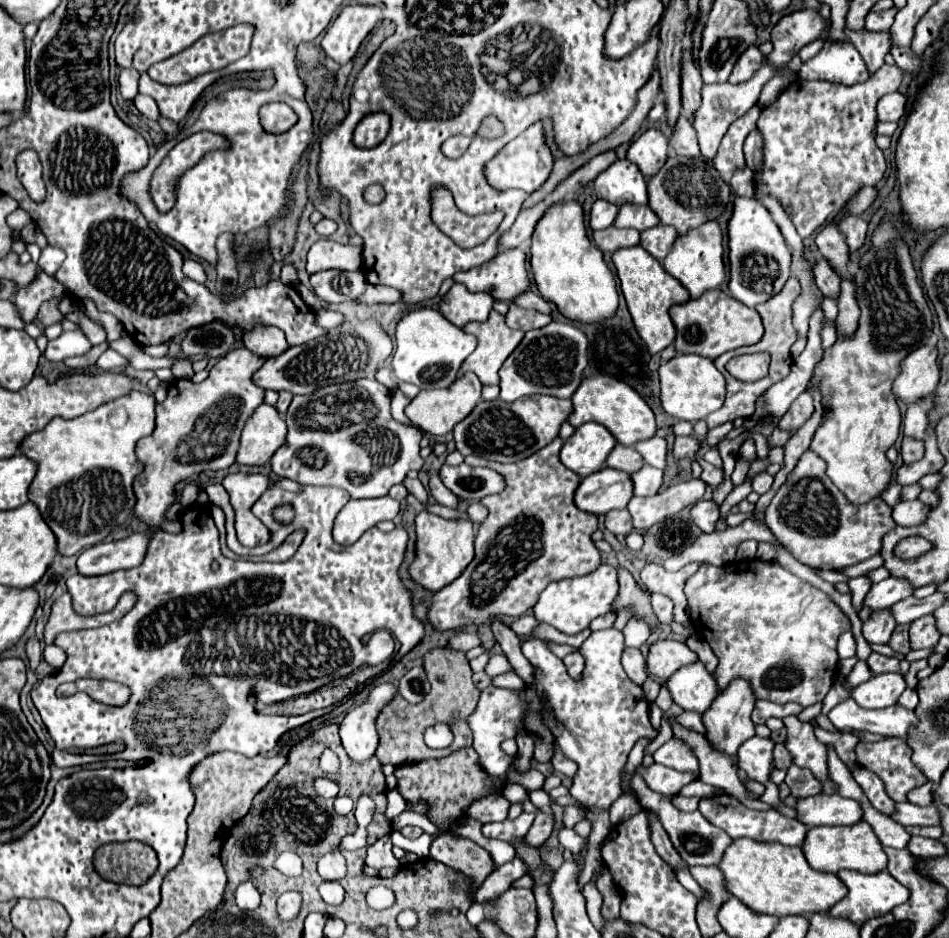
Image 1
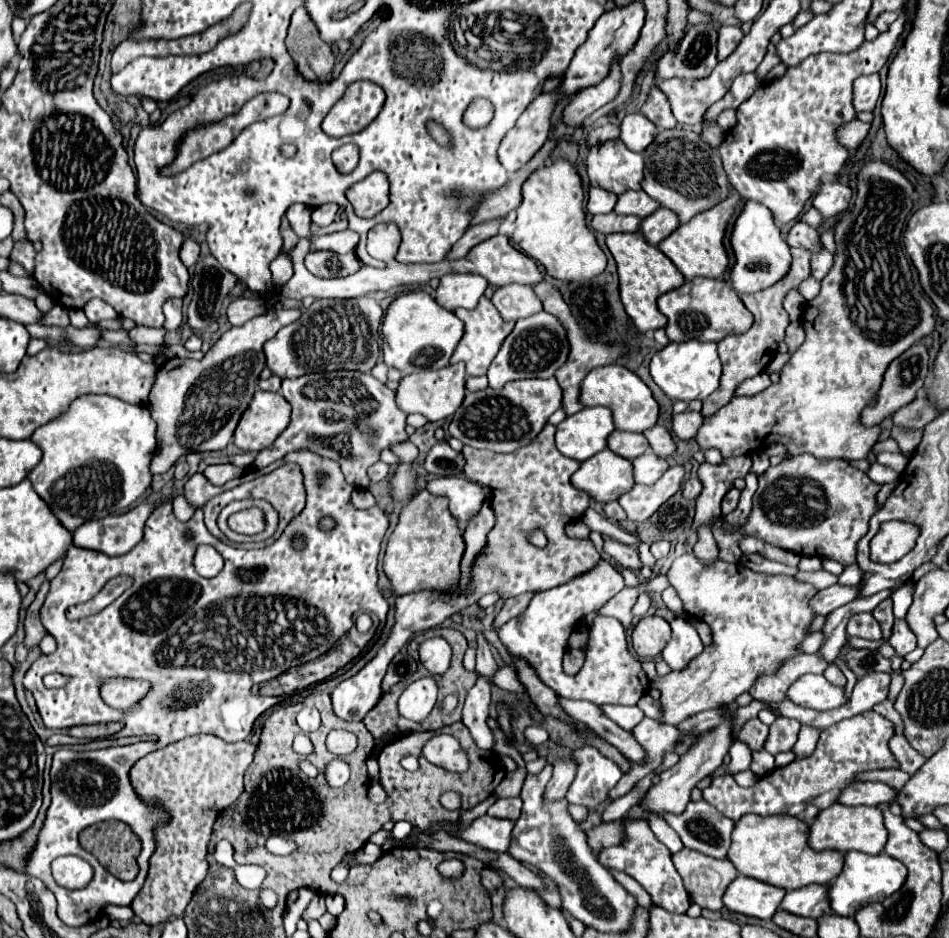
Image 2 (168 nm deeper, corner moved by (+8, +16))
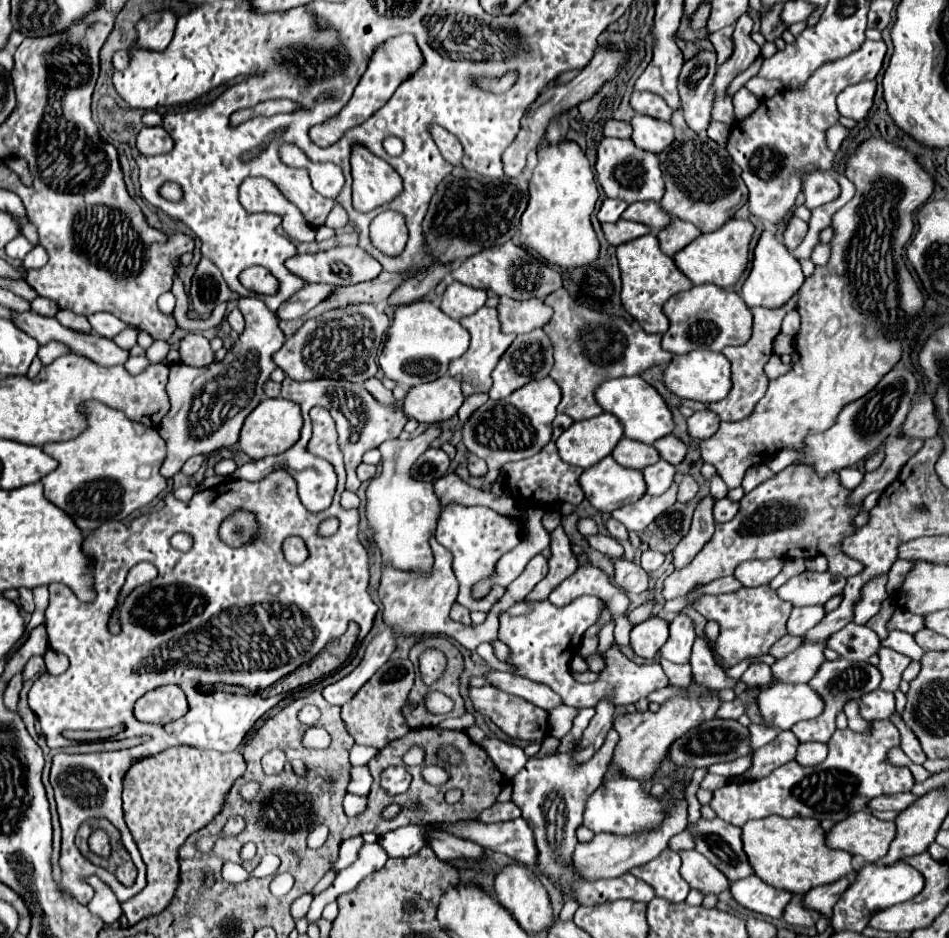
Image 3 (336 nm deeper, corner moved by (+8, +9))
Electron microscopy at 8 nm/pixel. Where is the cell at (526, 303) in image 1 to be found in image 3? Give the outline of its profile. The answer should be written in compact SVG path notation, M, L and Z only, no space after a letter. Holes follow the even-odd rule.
M565 289L547 295L545 303L555 311L543 331L547 331L555 347L555 365L549 377L563 391L563 399L557 411L569 415L573 421L583 421L601 413L601 407L595 403L593 397L593 391L599 383L623 375L639 375L651 365L667 365L673 357L661 347L661 335L649 335L641 329L633 329L625 319L617 315L587 311L585 307L583 321L583 307L577 305Z

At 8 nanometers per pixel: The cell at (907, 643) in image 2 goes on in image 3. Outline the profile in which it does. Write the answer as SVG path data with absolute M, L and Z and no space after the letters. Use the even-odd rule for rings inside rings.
M881 647L879 649L879 671L883 675L881 681L881 689L883 691L897 691L899 689L899 681L901 681L901 673L905 671L905 667L911 663L911 659L907 655L901 655L889 647Z

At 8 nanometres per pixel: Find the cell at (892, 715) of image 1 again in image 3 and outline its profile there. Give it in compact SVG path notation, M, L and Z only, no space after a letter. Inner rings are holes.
M779 683L771 689L759 693L759 709L765 721L771 721L777 729L791 729L801 719L815 719L823 713L825 703L821 695L811 685L793 685L793 683Z

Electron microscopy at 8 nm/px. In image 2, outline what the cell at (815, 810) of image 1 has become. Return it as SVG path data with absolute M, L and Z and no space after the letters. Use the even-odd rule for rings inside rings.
M855 782L841 792L839 802L847 806L859 806L859 804L877 806L877 804L895 800L895 796L897 796L897 790L883 782Z

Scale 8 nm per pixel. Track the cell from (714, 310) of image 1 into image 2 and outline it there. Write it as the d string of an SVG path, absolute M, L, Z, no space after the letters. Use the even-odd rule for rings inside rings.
M711 278L687 280L681 288L663 294L657 300L657 306L667 316L665 332L671 342L685 342L685 340L719 342L729 334L747 332L753 324L751 312L747 312L739 294L725 280L711 280Z

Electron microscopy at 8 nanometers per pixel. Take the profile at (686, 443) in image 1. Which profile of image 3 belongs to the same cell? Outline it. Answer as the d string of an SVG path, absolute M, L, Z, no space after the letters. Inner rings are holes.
M697 411L687 419L687 431L693 439L707 439L719 429L719 419L713 415L713 411Z

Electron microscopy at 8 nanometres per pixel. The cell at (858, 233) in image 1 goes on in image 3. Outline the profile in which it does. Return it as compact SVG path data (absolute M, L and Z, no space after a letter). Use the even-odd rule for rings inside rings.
M813 171L803 179L803 195L805 207L815 209L825 203L831 203L839 197L839 185L827 171Z

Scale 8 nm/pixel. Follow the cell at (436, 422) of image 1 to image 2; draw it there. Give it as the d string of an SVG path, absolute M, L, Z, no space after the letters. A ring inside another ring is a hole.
M463 362L445 366L443 370L435 370L435 372L409 374L399 382L399 388L397 388L399 408L405 410L407 414L419 412L431 422L437 422L437 420L443 420L443 418L455 414L455 410L459 408L463 398L465 398L465 364Z

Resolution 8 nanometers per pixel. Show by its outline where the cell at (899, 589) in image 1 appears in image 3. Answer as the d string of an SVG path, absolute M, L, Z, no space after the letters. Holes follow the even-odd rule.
M807 605L807 607L795 607L791 611L791 617L787 621L787 631L791 635L805 635L809 629L813 629L821 619L825 617L823 605Z

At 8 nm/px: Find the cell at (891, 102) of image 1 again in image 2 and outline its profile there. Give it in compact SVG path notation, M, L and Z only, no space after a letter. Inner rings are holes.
M879 74L861 76L859 80L855 80L853 92L855 92L855 110L857 112L871 112L875 108L875 102L881 96Z

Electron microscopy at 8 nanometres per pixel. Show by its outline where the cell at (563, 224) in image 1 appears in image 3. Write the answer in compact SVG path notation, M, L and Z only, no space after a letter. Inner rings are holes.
M563 141L541 149L537 157L539 163L529 181L529 205L521 217L521 247L543 255L543 259L563 269L593 263L599 257L599 241L591 225L591 213L599 193L585 153L577 143Z

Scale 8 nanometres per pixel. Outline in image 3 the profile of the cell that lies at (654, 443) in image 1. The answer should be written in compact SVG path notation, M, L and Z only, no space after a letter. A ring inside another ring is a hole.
M665 435L653 443L653 447L659 451L661 459L665 459L671 465L679 465L687 453L685 443L681 443L675 435Z

